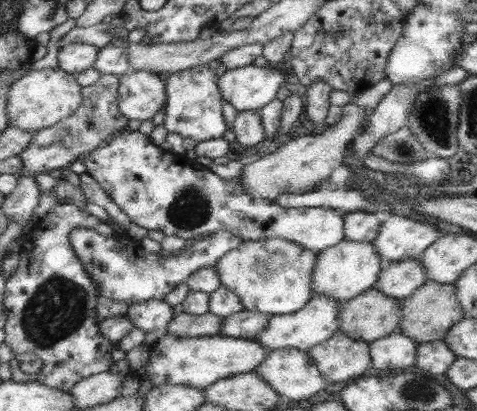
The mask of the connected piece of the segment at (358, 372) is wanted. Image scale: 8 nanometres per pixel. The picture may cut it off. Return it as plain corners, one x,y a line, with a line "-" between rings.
339,330
332,339
323,344
317,344
316,347
307,349
317,367
321,369
321,374
325,375
332,387
336,382
350,382
363,376
369,368
373,367
372,343
365,340
357,340
352,336

